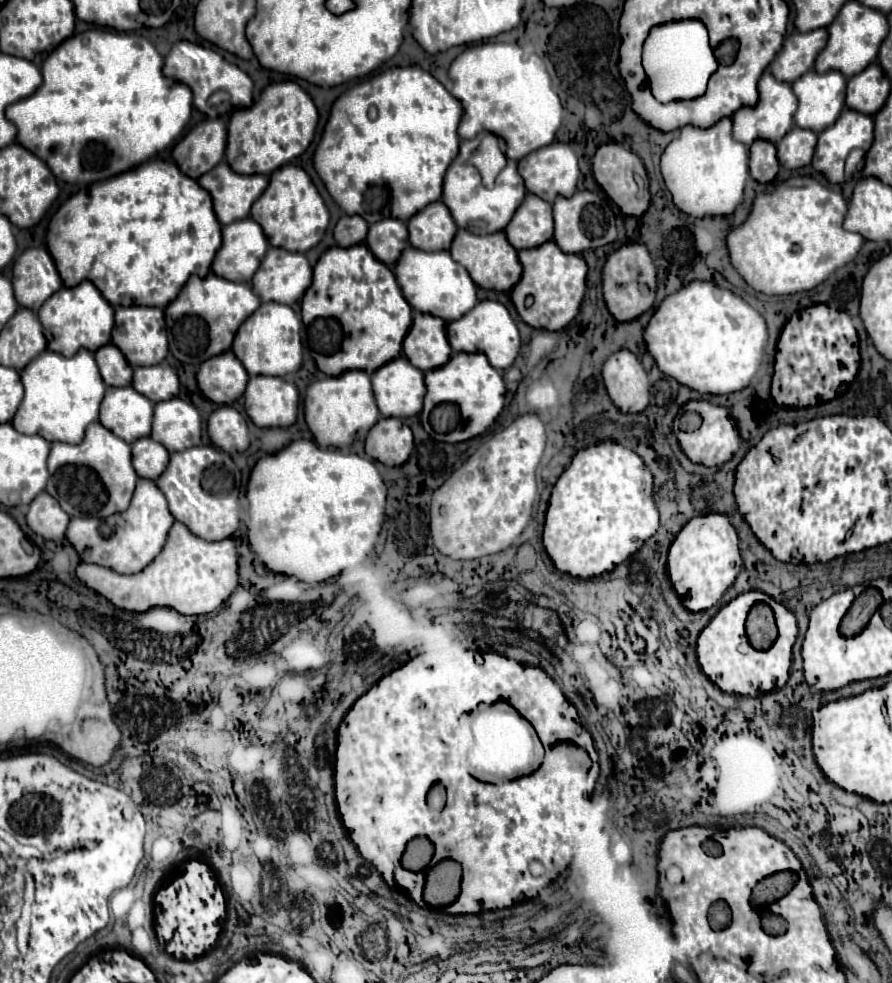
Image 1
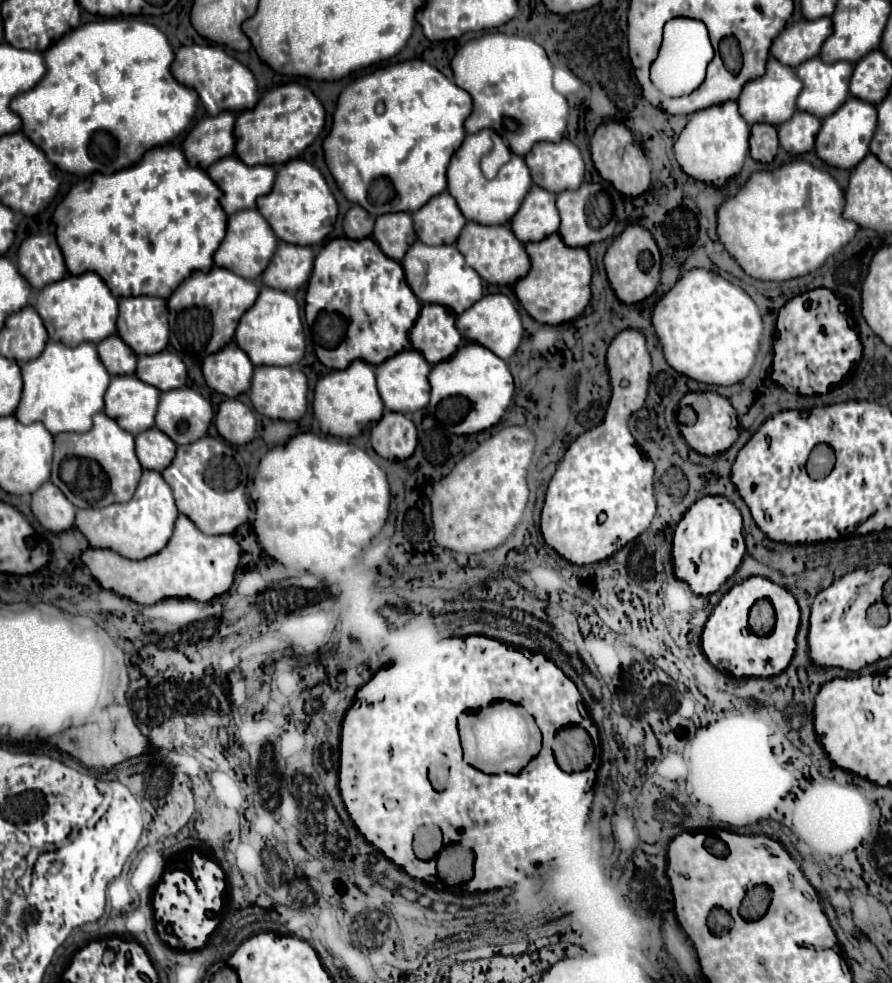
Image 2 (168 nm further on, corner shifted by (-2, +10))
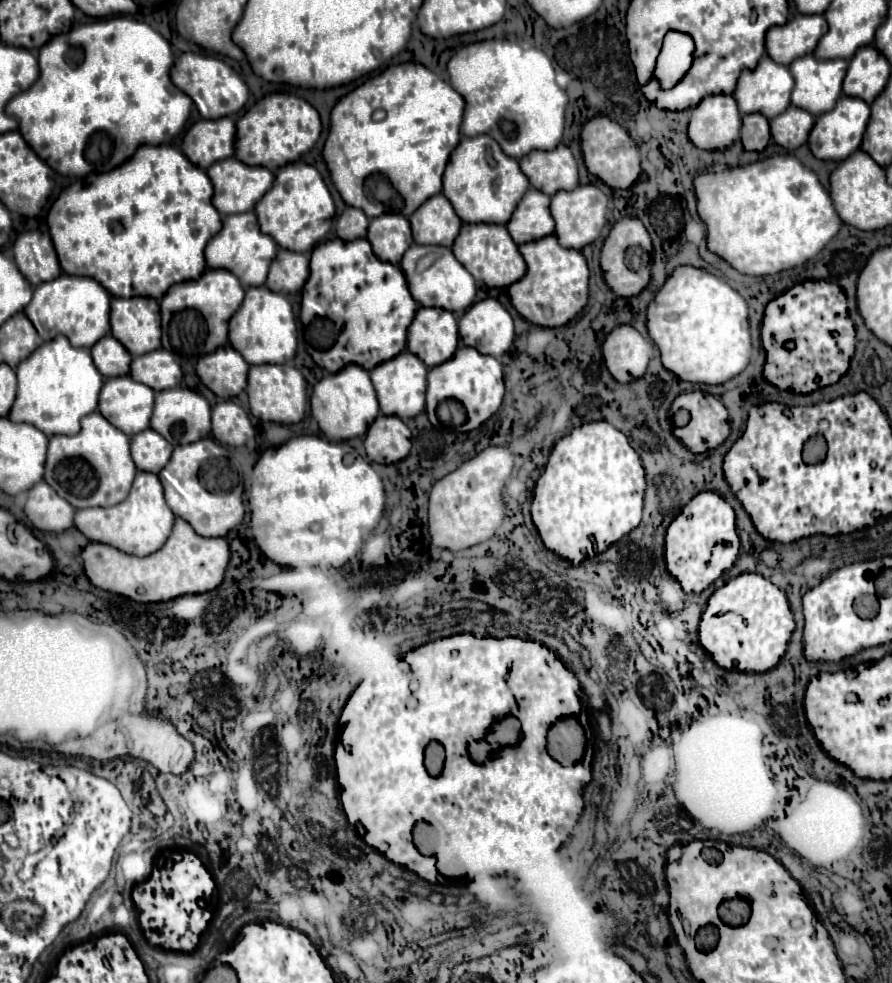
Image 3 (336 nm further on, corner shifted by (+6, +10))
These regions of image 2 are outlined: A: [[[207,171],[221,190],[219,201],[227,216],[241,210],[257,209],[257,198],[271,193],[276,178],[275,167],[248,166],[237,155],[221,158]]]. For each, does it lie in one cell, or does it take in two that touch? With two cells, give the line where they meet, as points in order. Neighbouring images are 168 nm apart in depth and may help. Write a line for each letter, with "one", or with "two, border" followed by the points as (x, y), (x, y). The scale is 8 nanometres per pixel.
A: one

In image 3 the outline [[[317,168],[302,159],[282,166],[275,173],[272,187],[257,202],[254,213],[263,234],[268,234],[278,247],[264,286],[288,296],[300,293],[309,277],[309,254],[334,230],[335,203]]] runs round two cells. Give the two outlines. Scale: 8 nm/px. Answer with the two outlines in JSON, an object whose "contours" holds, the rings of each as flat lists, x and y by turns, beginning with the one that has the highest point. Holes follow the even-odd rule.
{"contours":[[[302,159,294,161,288,165,282,166,275,173,272,187,267,190,267,194,257,202,254,208,254,213,263,234,268,234,277,247,285,248,285,250,292,250,296,253,309,253,322,240,326,240,329,234,334,230,335,217,335,203,330,191,326,188,324,180,319,174,317,168,310,165,306,160]],[[279,247,272,261,264,286,272,292,288,296,300,293,309,277,309,253,296,253]]]}

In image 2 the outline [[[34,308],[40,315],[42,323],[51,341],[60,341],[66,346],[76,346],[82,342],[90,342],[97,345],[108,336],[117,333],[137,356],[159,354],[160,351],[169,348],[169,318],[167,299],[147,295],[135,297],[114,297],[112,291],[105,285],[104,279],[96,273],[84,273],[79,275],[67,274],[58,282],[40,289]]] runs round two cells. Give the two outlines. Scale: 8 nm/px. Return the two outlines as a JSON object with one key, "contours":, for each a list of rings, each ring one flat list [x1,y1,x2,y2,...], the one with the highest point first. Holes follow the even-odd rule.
{"contours":[[[96,273,79,275,67,274,58,282,40,289,34,308,51,341,60,341,66,346,76,346,82,342,97,345,108,336,117,333,119,305,117,297,105,285,104,279]],[[147,295,117,297,119,315,117,335,132,348,137,356,159,354,169,348,169,318,167,299]]]}

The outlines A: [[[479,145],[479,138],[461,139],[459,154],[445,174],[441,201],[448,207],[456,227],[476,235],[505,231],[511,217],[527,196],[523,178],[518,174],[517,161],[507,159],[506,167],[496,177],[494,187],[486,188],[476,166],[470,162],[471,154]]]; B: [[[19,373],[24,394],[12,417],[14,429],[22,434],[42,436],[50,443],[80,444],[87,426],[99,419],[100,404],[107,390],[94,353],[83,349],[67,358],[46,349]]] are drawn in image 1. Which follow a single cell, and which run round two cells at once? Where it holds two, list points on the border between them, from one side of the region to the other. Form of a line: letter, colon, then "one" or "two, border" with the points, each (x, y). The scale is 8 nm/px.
A: one
B: one

